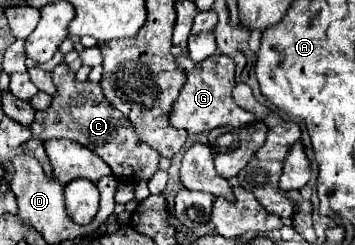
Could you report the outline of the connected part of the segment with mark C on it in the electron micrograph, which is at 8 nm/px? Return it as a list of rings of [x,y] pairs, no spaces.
[[[63,63],[57,65],[51,75],[57,93],[53,95],[53,103],[49,109],[35,113],[35,121],[31,125],[33,139],[39,141],[47,141],[53,137],[73,139],[83,147],[95,151],[113,169],[119,181],[137,183],[141,179],[151,179],[159,165],[159,153],[135,137],[131,123],[103,97],[101,85],[91,81],[85,83],[75,81],[75,75]]]

